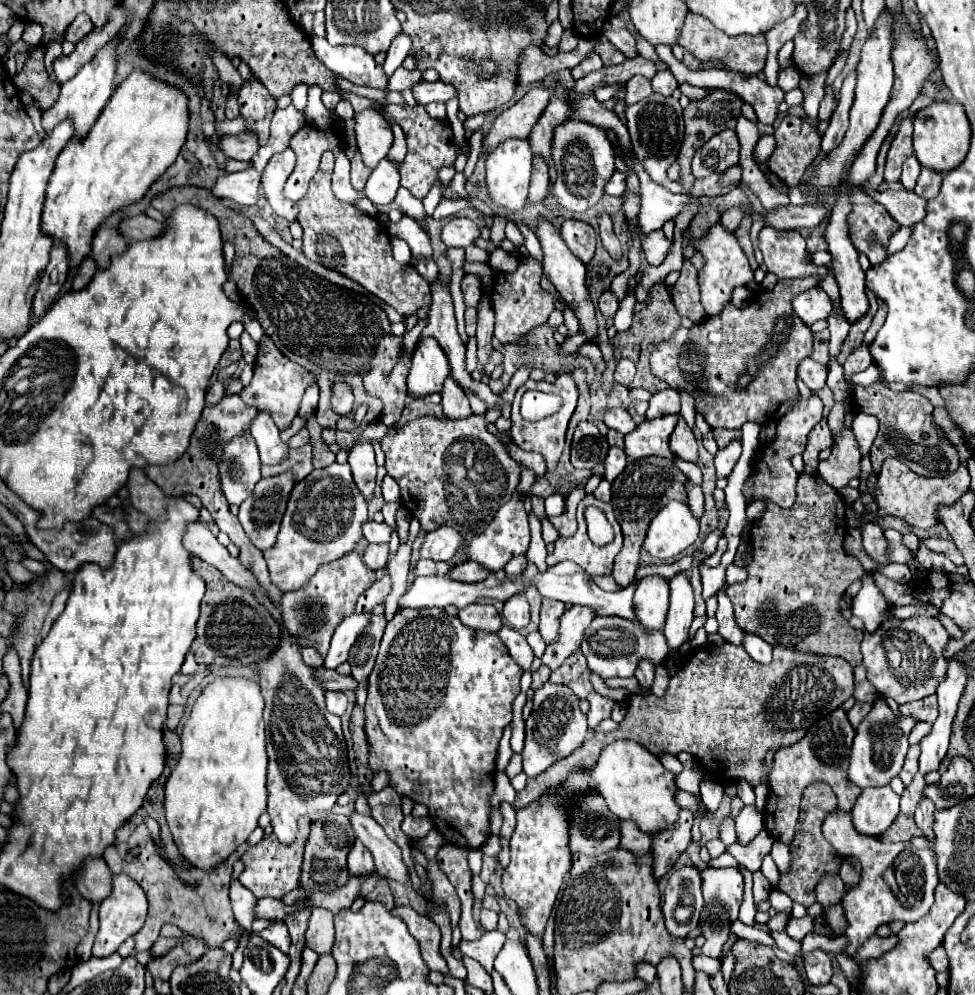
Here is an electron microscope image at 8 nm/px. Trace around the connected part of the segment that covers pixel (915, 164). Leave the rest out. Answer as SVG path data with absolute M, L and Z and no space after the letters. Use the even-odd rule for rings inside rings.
M908 156L904 166L902 166L902 176L900 176L900 182L904 184L906 190L914 190L914 184L916 184L916 178L920 176L920 162L916 156Z

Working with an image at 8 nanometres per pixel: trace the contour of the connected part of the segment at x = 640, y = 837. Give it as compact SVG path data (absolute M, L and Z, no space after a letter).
M622 820L620 822L620 846L634 852L634 854L644 854L648 852L652 844L652 838L644 834L632 820Z

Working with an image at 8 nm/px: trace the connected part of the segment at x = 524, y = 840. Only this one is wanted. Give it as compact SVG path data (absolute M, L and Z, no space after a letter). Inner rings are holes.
M578 770L578 772L570 774L570 778L562 786L546 790L536 802L528 804L526 808L520 808L518 810L518 824L516 824L516 830L510 838L512 854L510 854L510 864L502 874L502 888L504 888L506 898L512 898L520 908L524 908L524 914L520 916L522 926L526 930L530 930L532 934L538 934L538 936L544 934L544 926L546 926L550 910L556 902L556 896L558 896L558 890L562 886L564 874L570 870L568 824L564 820L564 804L568 804L568 800L564 800L564 796L568 796L568 792L576 792L576 788L596 788L596 784L592 784L592 778L590 778L588 770Z

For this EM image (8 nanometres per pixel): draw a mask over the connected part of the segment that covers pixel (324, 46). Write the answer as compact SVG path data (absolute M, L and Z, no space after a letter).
M310 36L316 58L334 74L350 80L356 86L382 88L388 86L388 76L372 54L360 46L330 46L326 38Z

